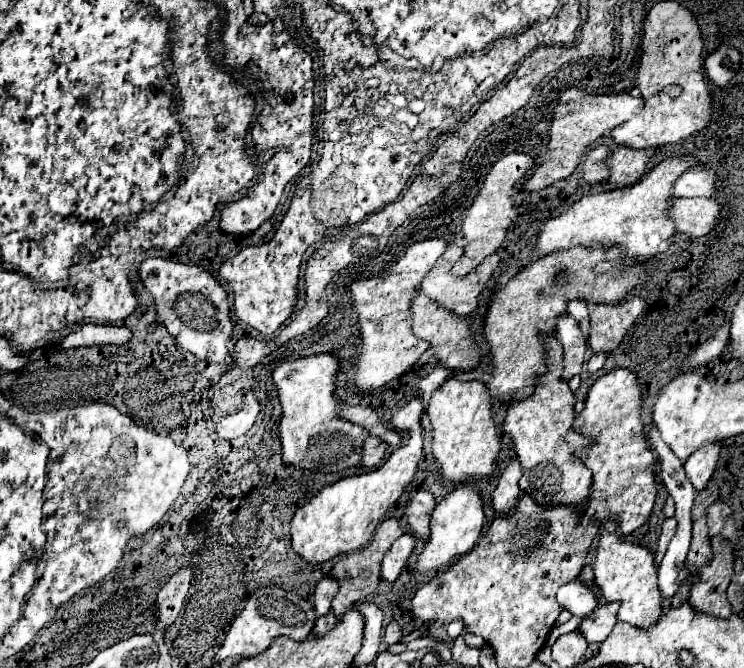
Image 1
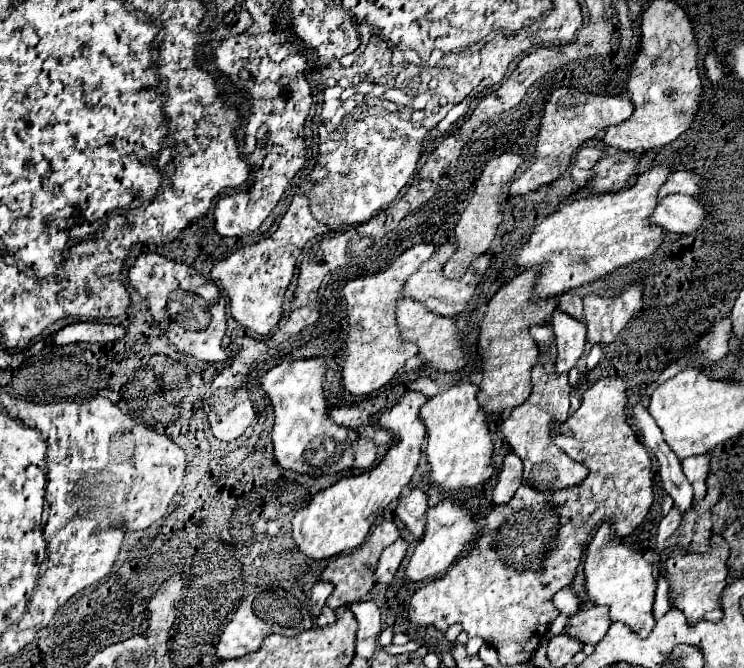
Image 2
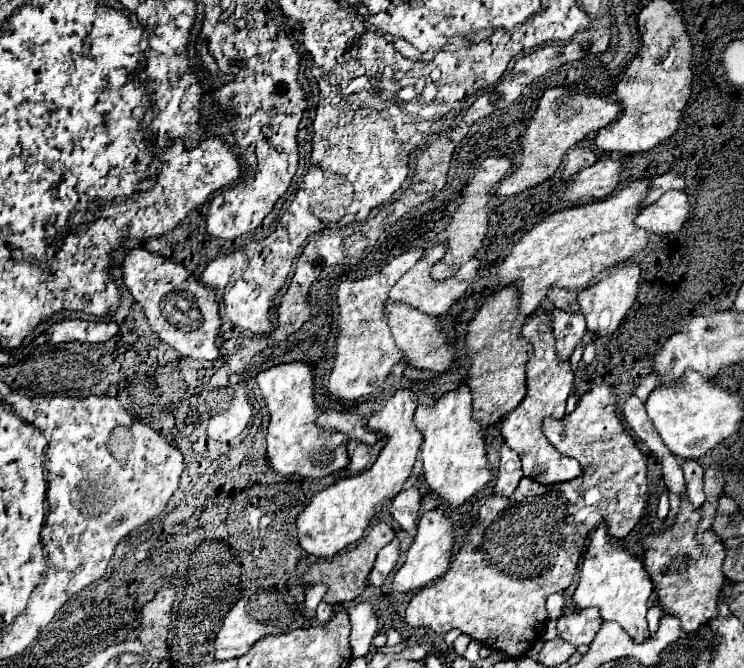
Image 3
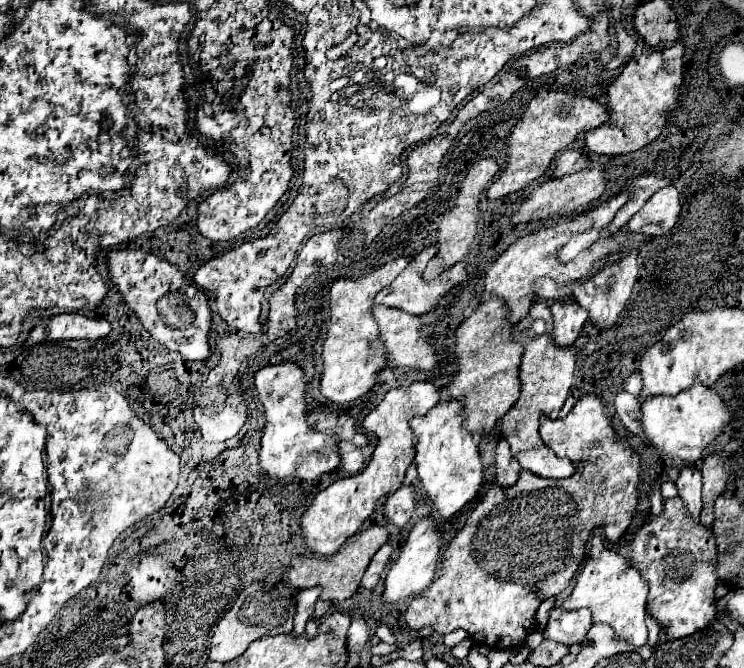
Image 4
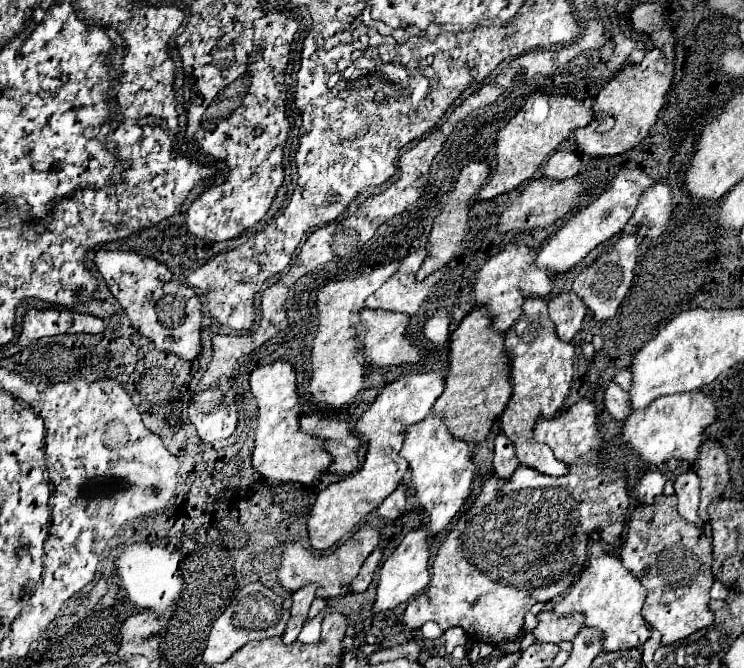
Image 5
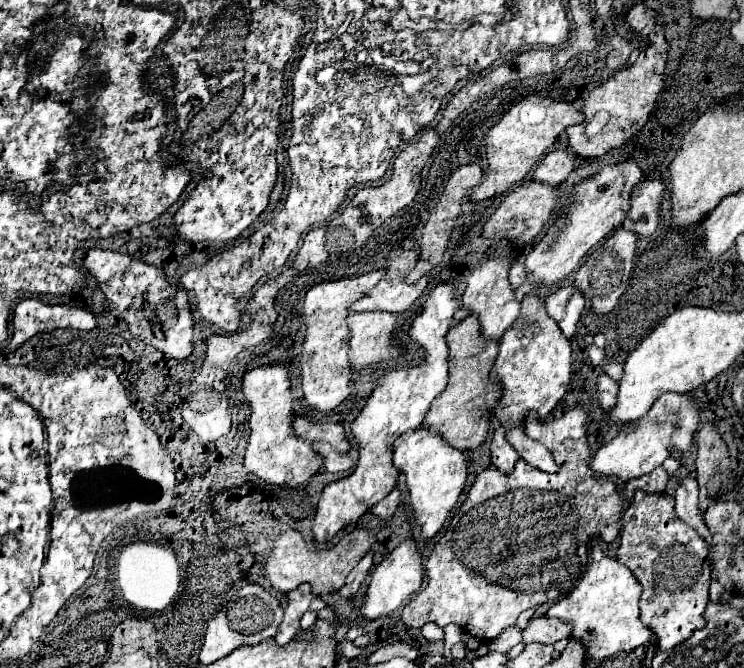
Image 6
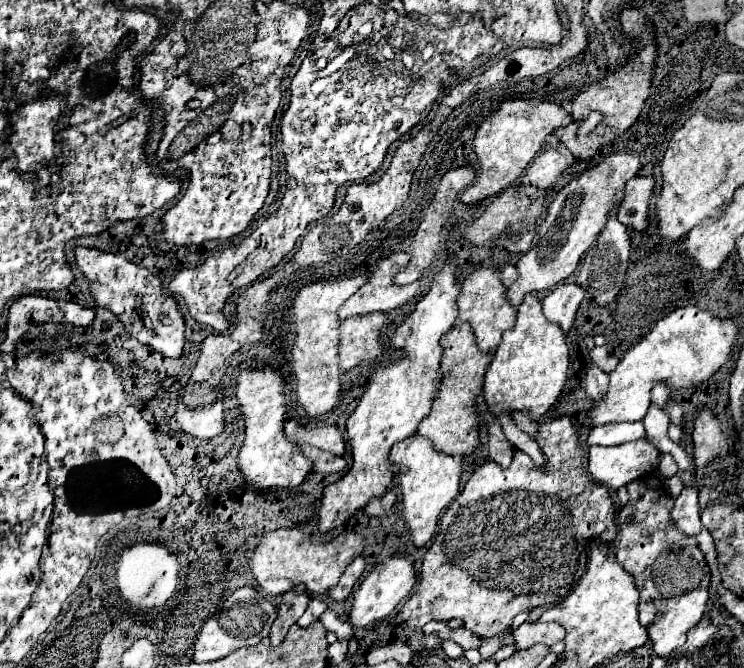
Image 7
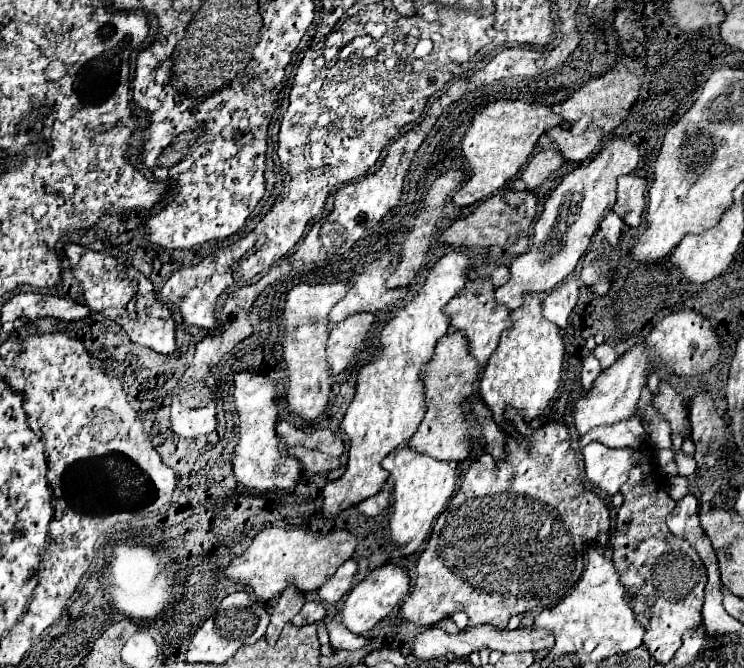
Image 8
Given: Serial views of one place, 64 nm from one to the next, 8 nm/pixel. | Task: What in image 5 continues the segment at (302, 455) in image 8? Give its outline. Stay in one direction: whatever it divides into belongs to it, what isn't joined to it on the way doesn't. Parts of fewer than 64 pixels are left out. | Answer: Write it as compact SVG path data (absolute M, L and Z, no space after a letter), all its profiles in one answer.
M324 442L324 450L328 450L328 454L332 456L332 466L328 468L330 472L336 472L336 474L350 474L354 470L358 470L358 458L356 458L356 452L354 450L348 450L344 444L338 444L338 442Z

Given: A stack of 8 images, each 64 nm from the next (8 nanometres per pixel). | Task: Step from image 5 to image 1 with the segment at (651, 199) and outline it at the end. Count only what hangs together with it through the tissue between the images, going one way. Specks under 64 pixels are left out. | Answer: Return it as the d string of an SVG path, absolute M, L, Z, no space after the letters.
M674 198L670 200L670 206L668 206L668 218L674 222L676 230L690 234L692 238L708 234L716 224L718 216L720 216L720 204L714 198Z

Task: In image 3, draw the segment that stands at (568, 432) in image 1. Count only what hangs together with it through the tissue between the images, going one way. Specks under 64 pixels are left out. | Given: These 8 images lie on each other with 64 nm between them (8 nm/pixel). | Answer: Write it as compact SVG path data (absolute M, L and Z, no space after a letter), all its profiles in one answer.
M542 310L534 312L522 326L522 336L534 346L534 354L530 356L530 360L526 364L526 396L518 404L518 408L514 408L502 420L500 432L502 432L504 442L514 452L518 452L518 456L522 460L524 476L530 476L540 484L566 482L566 480L580 476L582 468L580 468L578 460L556 452L556 448L542 434L542 420L546 417L560 419L564 416L566 398L568 398L568 394L572 390L572 382L574 382L570 360L560 360L556 356L554 338L552 338L552 316L548 312L542 312Z

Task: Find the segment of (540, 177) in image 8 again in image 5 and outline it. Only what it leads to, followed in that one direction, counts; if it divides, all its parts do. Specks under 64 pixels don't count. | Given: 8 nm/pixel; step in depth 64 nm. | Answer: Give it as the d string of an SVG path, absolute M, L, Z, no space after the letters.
M556 150L542 166L542 174L552 180L568 180L580 172L580 166L582 166L582 160L576 152Z

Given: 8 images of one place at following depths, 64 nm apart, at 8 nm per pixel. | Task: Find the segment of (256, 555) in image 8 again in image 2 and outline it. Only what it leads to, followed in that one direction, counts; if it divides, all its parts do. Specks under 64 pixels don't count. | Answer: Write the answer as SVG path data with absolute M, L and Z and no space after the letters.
M386 520L386 522L380 522L366 538L366 542L356 548L356 552L350 552L350 554L342 554L338 558L334 558L322 572L320 572L320 580L324 582L330 582L334 584L334 592L332 596L328 598L328 606L332 610L340 608L340 606L346 606L346 604L352 604L356 600L360 600L364 594L368 594L368 590L374 586L374 570L376 570L376 562L382 554L382 550L386 546L390 546L396 538L400 536L400 530L394 522Z

